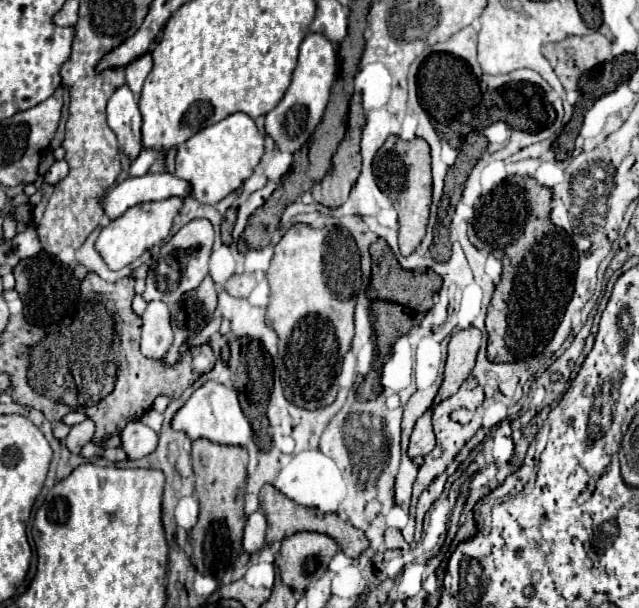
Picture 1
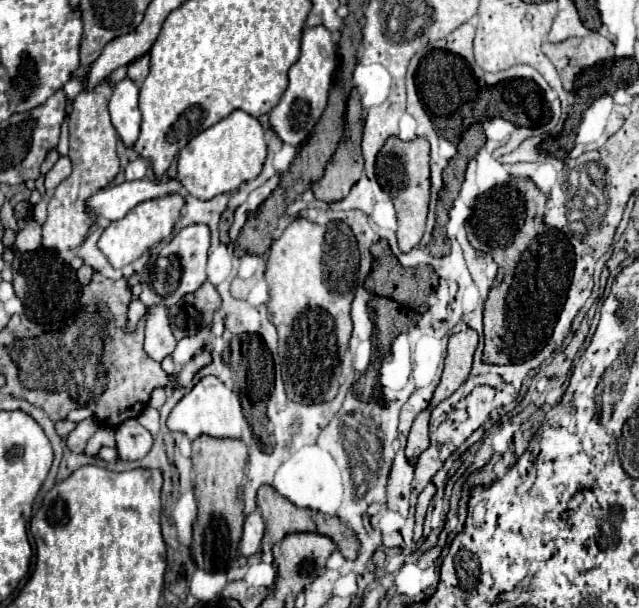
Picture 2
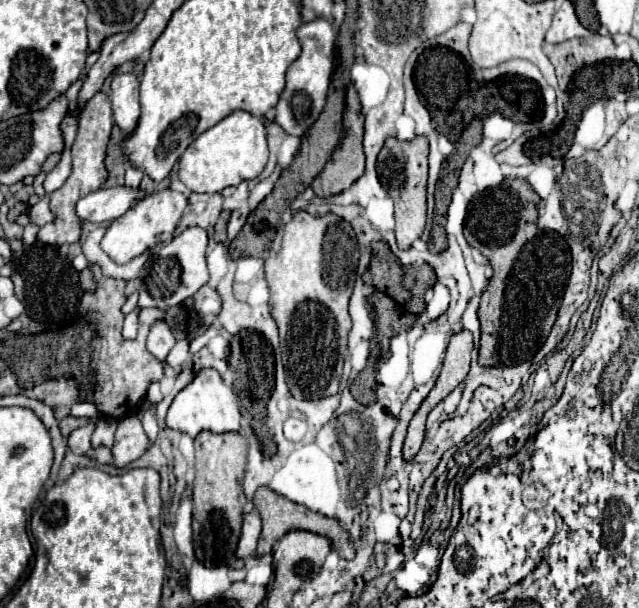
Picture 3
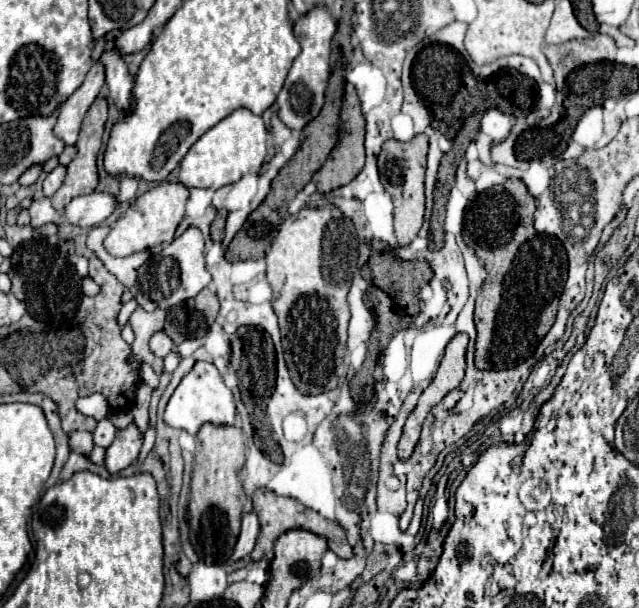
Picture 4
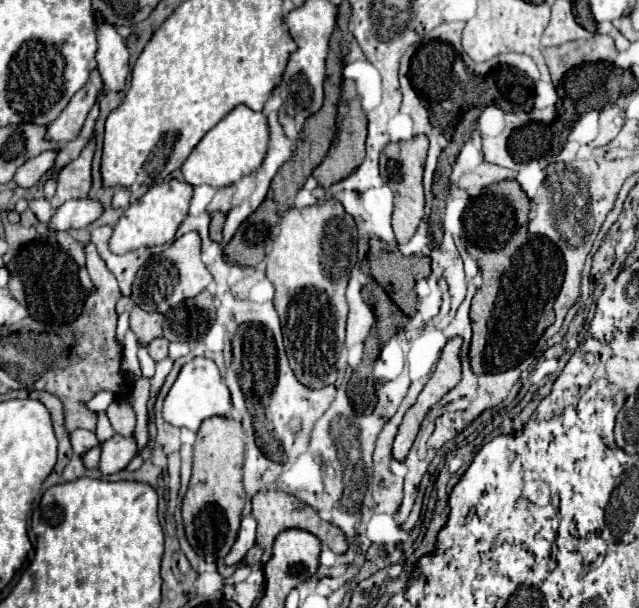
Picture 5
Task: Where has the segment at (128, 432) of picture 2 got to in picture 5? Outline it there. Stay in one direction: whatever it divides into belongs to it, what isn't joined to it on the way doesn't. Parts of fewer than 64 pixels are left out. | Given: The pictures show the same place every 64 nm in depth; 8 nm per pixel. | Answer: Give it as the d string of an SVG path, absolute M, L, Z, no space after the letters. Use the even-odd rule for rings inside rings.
M114 434L100 448L102 448L100 472L104 476L124 470L128 466L128 462L136 456L136 440L134 438L124 438L120 434Z

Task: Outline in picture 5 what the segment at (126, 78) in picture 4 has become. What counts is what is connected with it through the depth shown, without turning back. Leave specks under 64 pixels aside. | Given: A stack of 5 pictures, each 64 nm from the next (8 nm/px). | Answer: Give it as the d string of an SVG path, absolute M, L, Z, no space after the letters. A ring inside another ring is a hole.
M100 22L96 28L98 50L96 62L106 90L122 90L130 74L126 40L116 32L114 24Z

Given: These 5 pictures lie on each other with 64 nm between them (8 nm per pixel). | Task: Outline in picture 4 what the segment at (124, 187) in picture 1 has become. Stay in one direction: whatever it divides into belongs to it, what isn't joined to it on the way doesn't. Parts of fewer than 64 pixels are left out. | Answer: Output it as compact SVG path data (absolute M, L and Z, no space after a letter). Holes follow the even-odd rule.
M92 192L88 196L74 198L62 210L62 216L66 218L68 224L80 226L80 228L92 228L92 226L98 226L100 222L104 222L112 214L116 204L118 204L118 200L110 194Z

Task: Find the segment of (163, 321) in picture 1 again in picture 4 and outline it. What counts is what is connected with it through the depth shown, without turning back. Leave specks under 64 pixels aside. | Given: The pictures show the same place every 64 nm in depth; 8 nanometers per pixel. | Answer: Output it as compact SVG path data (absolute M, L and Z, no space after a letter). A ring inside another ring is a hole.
M156 332L156 334L150 338L150 350L152 350L152 354L158 356L158 358L168 356L170 350L172 350L172 346L174 346L172 340L170 340L164 332Z

